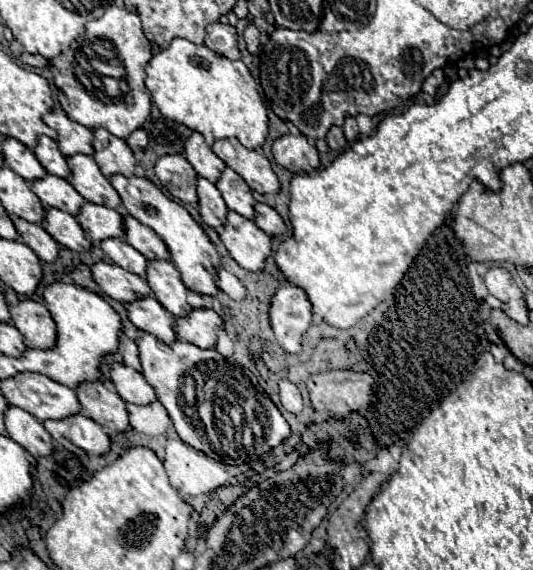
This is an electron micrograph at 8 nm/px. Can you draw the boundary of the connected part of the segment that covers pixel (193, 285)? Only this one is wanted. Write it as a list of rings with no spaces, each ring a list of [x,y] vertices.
[[[114,175],[114,177],[110,177],[110,183],[118,191],[124,209],[132,217],[136,217],[140,223],[154,229],[156,235],[166,243],[170,257],[172,257],[172,263],[180,271],[182,283],[194,293],[214,297],[218,293],[218,287],[214,283],[214,275],[216,275],[216,269],[220,267],[220,255],[216,253],[214,245],[210,243],[210,239],[202,231],[202,227],[190,217],[190,213],[182,205],[178,205],[176,201],[168,199],[152,181],[148,181],[144,177]]]

